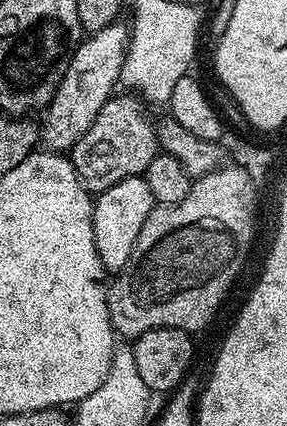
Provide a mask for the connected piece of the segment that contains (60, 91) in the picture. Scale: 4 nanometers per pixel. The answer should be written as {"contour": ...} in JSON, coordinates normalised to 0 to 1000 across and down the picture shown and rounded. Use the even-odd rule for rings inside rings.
{"contour":[[[404,47],[383,52],[366,66],[328,73],[314,85],[293,87],[261,117],[240,160],[226,169],[185,235],[160,254],[164,289],[146,289],[143,296],[146,331],[174,350],[195,357],[244,354],[261,333],[282,329],[282,319],[296,319],[296,310],[310,310],[310,300],[338,282],[338,263],[352,263],[352,254],[366,254],[373,237],[404,218],[401,202],[408,204],[408,195],[418,190],[425,146],[439,136],[449,96],[446,63],[439,59],[429,63],[422,54],[425,49]]]}

